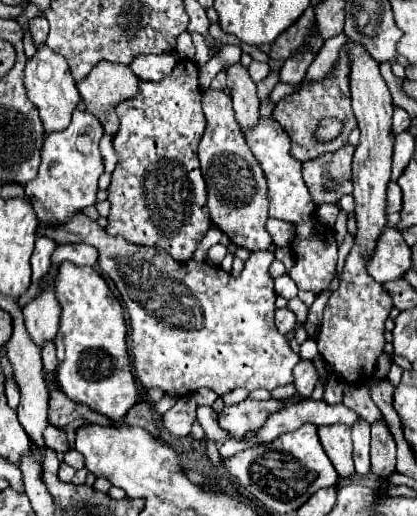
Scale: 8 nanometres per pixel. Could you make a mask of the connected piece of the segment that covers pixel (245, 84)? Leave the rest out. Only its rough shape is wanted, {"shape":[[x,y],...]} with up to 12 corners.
{"shape":[[241,65],[227,69],[241,133],[259,121],[257,87]]}

